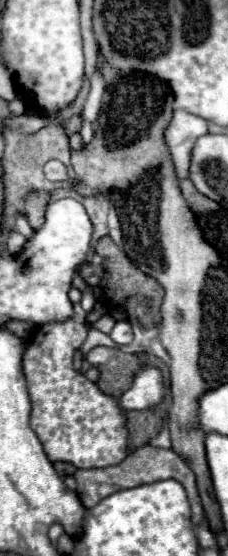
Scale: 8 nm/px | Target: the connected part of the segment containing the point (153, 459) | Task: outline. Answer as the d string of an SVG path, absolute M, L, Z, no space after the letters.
M143 446L139 450L135 450L133 454L129 454L121 464L117 466L107 466L107 468L93 468L93 470L77 470L75 472L75 480L77 480L77 494L81 498L81 502L85 504L85 508L93 508L97 506L103 498L119 492L119 490L127 490L127 488L135 488L141 484L151 484L157 480L165 480L165 478L173 478L177 482L183 484L187 496L189 496L189 504L193 510L193 524L201 526L205 520L205 512L201 508L201 500L195 488L195 476L191 472L191 468L185 464L185 460L181 460L181 456L177 456L173 450L163 450L163 448L153 448L153 446Z

